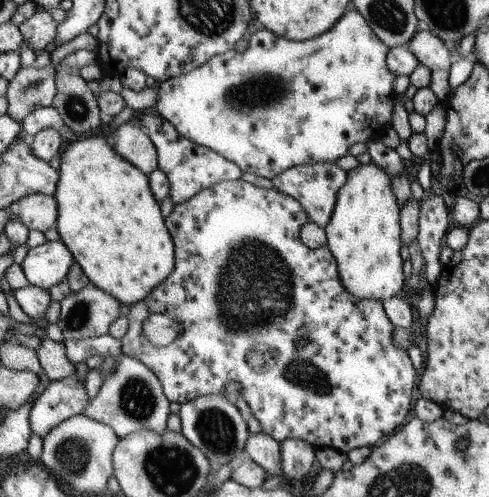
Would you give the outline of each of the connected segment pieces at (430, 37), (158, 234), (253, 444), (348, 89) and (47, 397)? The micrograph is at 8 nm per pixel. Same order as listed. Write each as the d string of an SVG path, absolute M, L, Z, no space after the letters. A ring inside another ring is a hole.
M423 29L406 45L419 60L419 64L431 70L429 87L439 97L439 102L446 105L453 90L449 83L451 66L455 59L451 48L435 33Z
M93 135L88 138L79 138L76 141L66 142L62 151L60 152L60 168L59 179L55 190L55 199L58 201L58 215L57 230L60 238L75 257L75 262L78 263L84 274L89 278L90 284L104 289L107 293L110 293L118 302L132 306L134 303L139 303L150 296L151 292L159 288L174 270L174 238L171 236L171 232L168 232L167 224L164 224L164 218L160 214L160 204L156 202L154 198L155 193L152 192L150 176L147 173L142 172L139 168L136 168L135 164L126 160L119 152L115 151L115 148L108 144L105 136Z
M264 431L251 434L245 454L265 468L269 476L284 476L281 467L281 443Z
M351 2L347 6L346 14L330 30L314 39L303 41L293 41L281 36L268 29L254 30L249 40L248 48L244 52L238 52L235 49L224 54L213 56L202 67L186 75L169 78L164 82L151 81L159 90L159 99L156 110L166 120L171 121L182 136L188 140L195 141L199 145L211 148L213 151L227 157L229 161L239 165L244 173L252 173L267 179L273 179L283 174L290 167L298 165L307 165L314 163L336 163L339 158L348 155L348 148L358 142L367 142L372 138L388 138L391 132L392 122L392 104L394 104L394 78L396 75L391 71L387 64L387 56L390 54L390 48L376 36L371 28L370 22L358 12Z
M76 373L62 380L50 381L29 412L31 432L44 438L63 420L82 414L88 403L87 388Z

